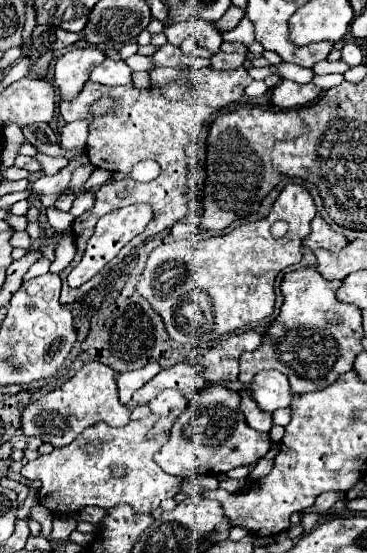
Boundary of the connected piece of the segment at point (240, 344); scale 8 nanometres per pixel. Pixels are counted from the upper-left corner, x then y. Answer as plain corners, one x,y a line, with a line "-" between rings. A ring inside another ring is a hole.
249,330
239,336
229,336
219,346
211,348
203,358
201,364
205,368
203,378
207,382
223,382
223,380
237,380
239,376
239,356
247,350
253,350
261,344
261,334

